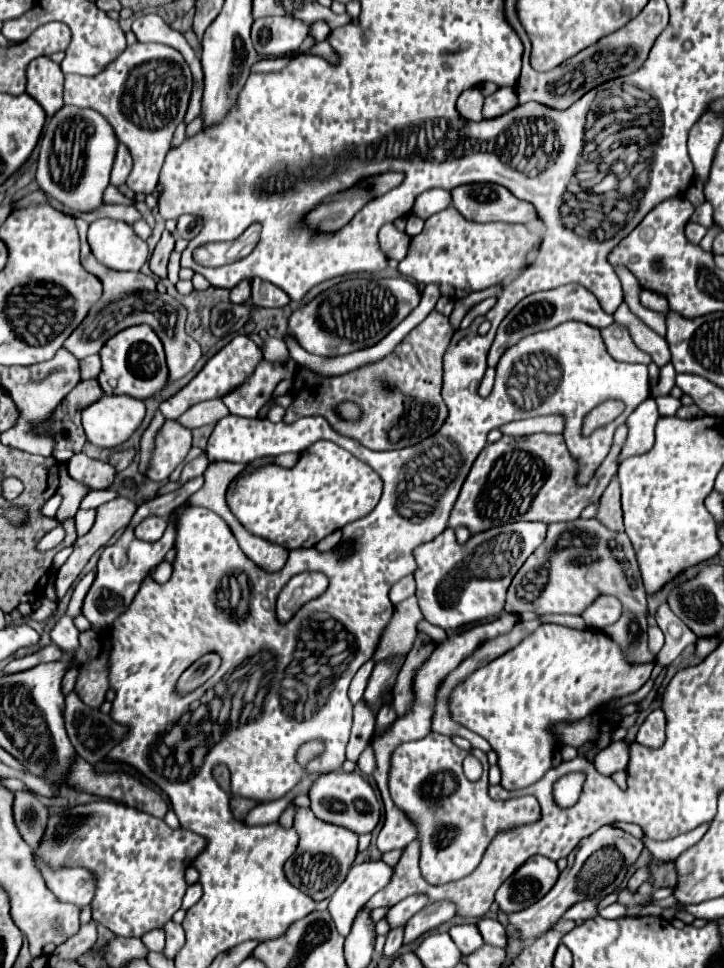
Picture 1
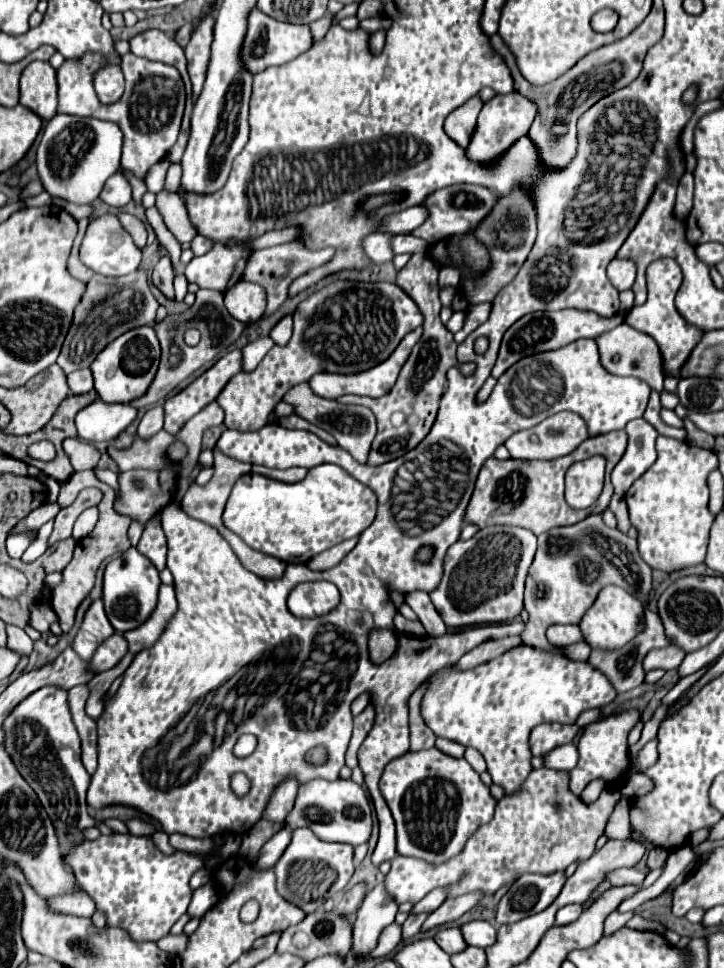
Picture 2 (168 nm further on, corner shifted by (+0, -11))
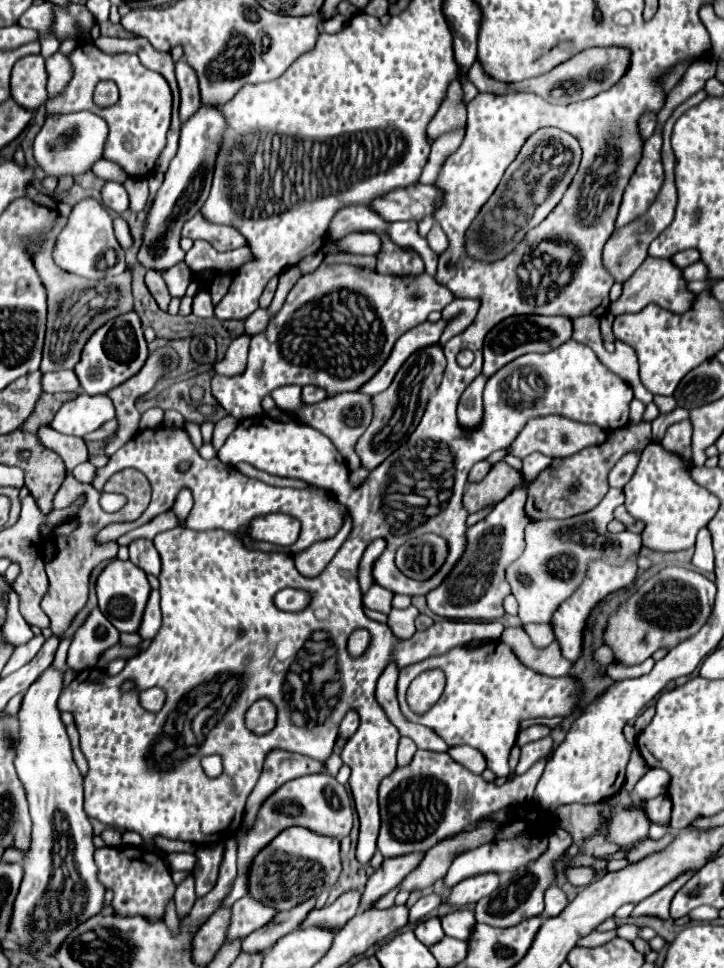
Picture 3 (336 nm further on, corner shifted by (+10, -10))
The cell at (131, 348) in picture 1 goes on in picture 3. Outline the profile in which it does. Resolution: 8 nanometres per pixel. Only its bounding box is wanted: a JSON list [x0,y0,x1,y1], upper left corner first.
[74,311,148,395]

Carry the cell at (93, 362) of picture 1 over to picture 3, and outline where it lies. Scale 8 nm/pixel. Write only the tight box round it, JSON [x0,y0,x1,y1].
[42,371,80,393]

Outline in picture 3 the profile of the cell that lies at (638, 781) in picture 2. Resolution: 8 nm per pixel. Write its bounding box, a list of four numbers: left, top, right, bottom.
[634,769,668,799]

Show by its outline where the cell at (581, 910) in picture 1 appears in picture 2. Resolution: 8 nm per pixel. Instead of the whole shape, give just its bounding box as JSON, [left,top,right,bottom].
[556,904,582,926]

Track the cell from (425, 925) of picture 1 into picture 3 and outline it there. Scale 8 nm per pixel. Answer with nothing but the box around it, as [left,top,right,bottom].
[444,873,498,909]

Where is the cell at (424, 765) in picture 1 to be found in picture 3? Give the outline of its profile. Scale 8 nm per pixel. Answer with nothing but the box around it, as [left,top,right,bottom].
[378,751,546,857]

